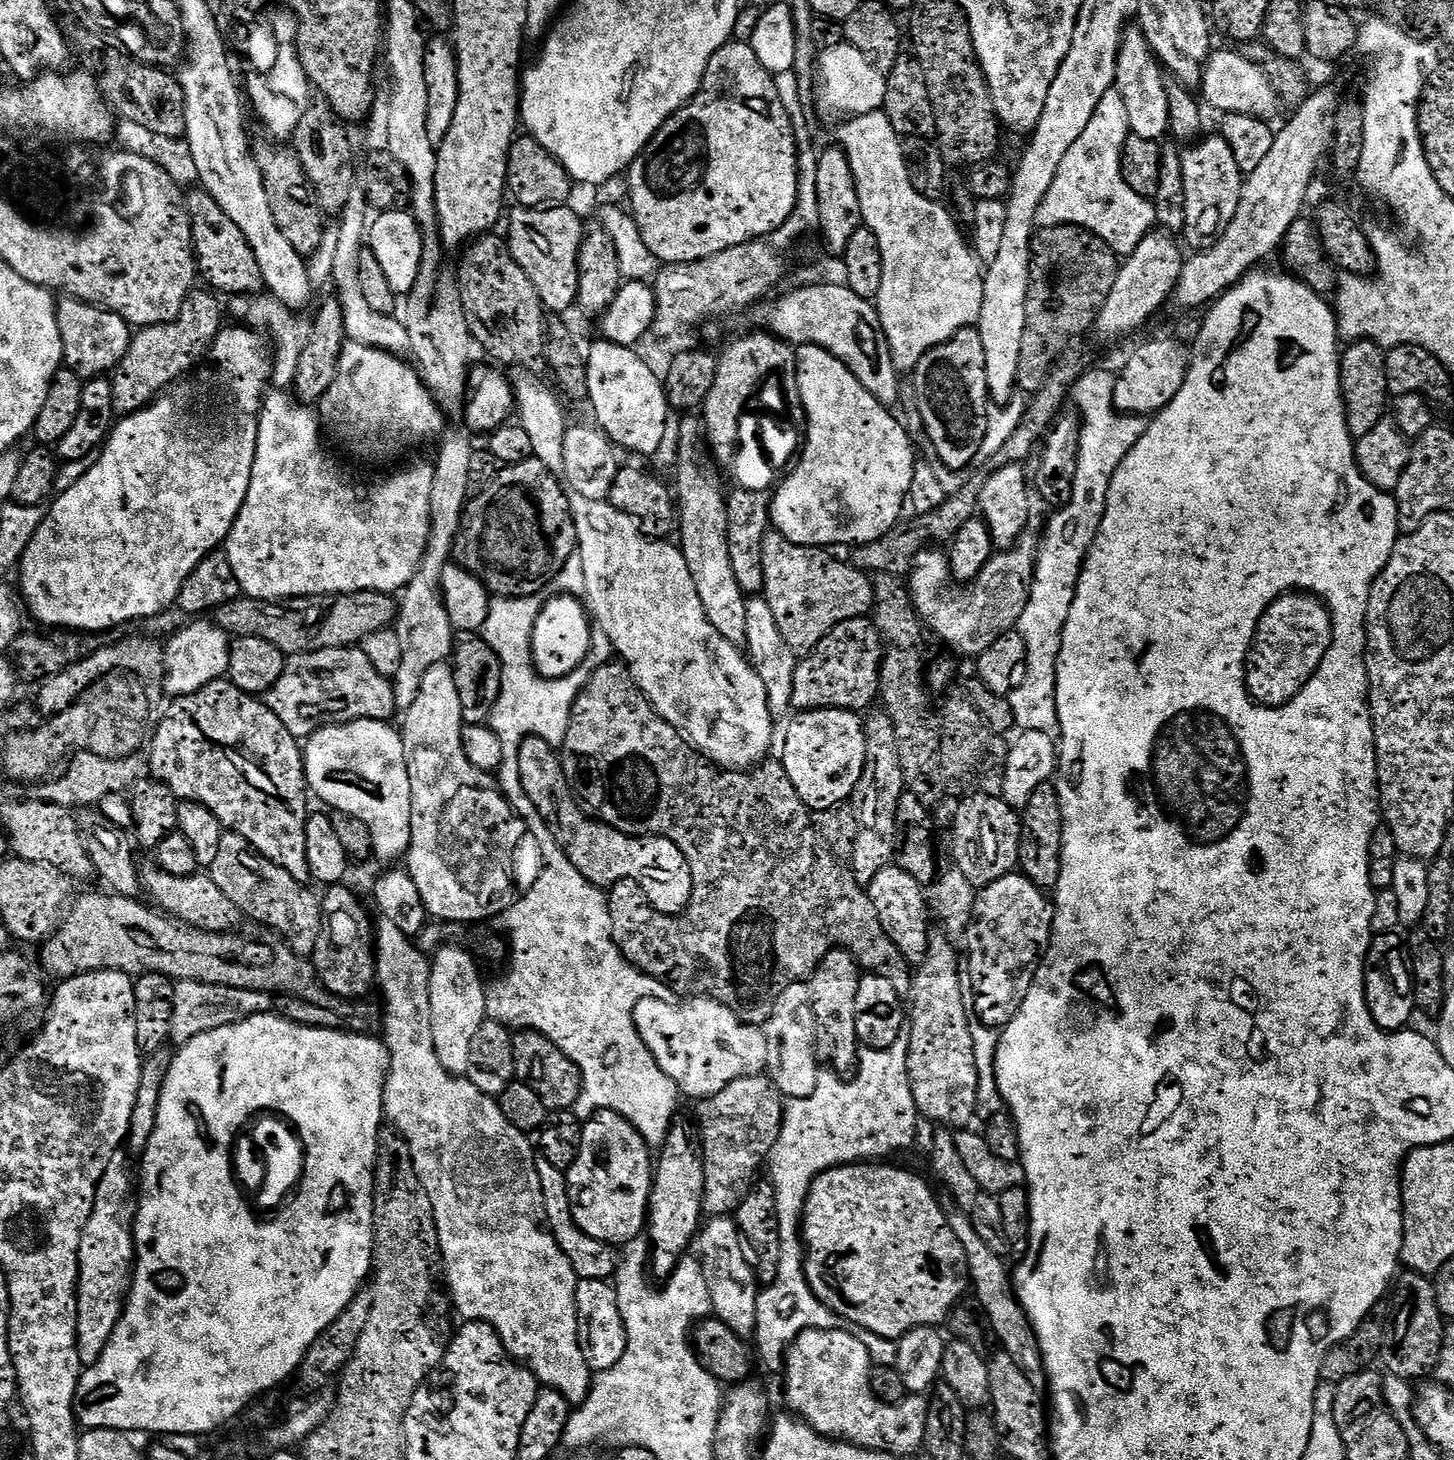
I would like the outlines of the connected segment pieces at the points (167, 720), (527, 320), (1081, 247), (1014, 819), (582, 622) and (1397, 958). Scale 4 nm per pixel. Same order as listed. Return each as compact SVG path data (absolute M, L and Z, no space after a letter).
M227 678L214 680L196 693L173 699L171 703L168 713L161 720L159 717L158 723L150 736L147 771L150 773L151 779L164 783L173 792L177 801L189 800L206 806L206 810L210 810L210 814L214 814L214 818L218 818L218 822L225 830L236 832L242 838L246 838L246 842L252 845L261 856L265 856L270 862L285 868L298 882L308 884L312 880L310 863L307 862L306 854L306 826L310 815L310 808L308 808L310 789L308 777L304 775L304 753L301 741L292 736L290 730L286 730L286 726L282 726L278 714L274 714L274 710L270 710L263 699L257 698L251 692L238 690L238 686L234 686L232 681Z
M485 234L474 239L463 249L464 257L460 260L460 286L458 293L465 314L468 316L469 328L481 349L485 348L496 360L504 364L521 364L521 369L536 370L540 360L546 356L546 309L534 282L522 270L522 266L512 257L508 241L503 235Z
M1056 224L1052 228L1041 228L1032 237L1032 263L1029 266L1029 290L1026 294L1026 324L1025 334L1022 337L1022 350L1021 361L1018 362L1018 372L1016 376L1016 382L1019 391L1024 394L1031 394L1037 392L1046 382L1046 378L1052 372L1052 366L1073 347L1072 339L1075 336L1080 336L1083 332L1092 332L1095 322L1099 317L1099 312L1104 306L1106 306L1106 298L1110 295L1110 290L1114 289L1115 279L1118 278L1120 267L1122 265L1121 257L1118 258L1117 249L1111 248L1108 243L1102 238L1098 238L1092 232L1088 232L1084 228L1079 228L1077 224Z
M975 794L976 796L968 796L956 808L956 817L952 820L952 856L956 859L955 867L960 869L963 875L969 879L976 890L985 888L987 884L992 884L1000 876L1007 876L1020 863L1020 821L1017 809L1011 808L1005 800L1000 796L985 796L983 794Z
M556 594L553 597L549 604L547 601L541 607L538 622L534 624L532 662L541 676L549 680L561 680L587 661L588 652L592 649L594 624L589 609L577 597L567 594Z
M1399 931L1382 932L1368 948L1368 961L1364 964L1364 993L1374 1022L1388 1032L1398 1032L1409 1027L1412 1012L1417 1011L1412 961L1405 937Z

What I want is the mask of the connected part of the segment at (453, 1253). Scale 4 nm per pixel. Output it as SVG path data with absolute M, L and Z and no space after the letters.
M382 1032L384 1045L388 1048L388 1077L384 1083L384 1114L387 1123L395 1131L400 1133L410 1146L410 1154L414 1158L414 1170L418 1170L418 1178L422 1178L422 1186L426 1186L426 1194L430 1194L430 1202L436 1219L438 1230L438 1242L442 1257L442 1272L448 1275L448 1288L452 1291L452 1298L456 1302L456 1308L464 1315L465 1321L481 1320L490 1326L502 1338L508 1355L517 1362L526 1362L529 1370L535 1374L537 1381L543 1387L553 1388L574 1406L578 1406L588 1396L592 1389L592 1377L594 1375L591 1366L586 1362L580 1345L578 1334L578 1314L576 1313L576 1285L578 1277L574 1266L570 1266L570 1258L558 1246L551 1231L546 1227L544 1219L544 1199L542 1198L542 1182L538 1178L537 1149L530 1141L529 1133L518 1130L518 1126L510 1126L506 1114L502 1114L499 1099L495 1096L487 1096L482 1090L478 1090L467 1075L452 1075L439 1061L438 1053L434 1048L433 1032Z

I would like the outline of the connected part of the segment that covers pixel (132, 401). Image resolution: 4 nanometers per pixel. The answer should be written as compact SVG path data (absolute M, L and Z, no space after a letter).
M193 291L186 298L176 320L141 328L133 335L126 358L122 358L111 377L110 391L117 417L132 416L148 407L161 394L167 393L171 389L168 387L182 379L203 356L205 359L209 355L216 335L222 331L226 312L223 307L220 309L221 297L215 291L200 291Z

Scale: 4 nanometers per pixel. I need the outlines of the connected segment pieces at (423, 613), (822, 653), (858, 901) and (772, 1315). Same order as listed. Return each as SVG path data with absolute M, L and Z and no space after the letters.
M465 429L462 430L452 430L445 436L438 458L434 460L435 480L430 500L431 532L426 554L414 578L401 591L398 600L394 629L400 640L402 660L392 676L392 681L396 706L402 712L414 704L426 671L430 670L431 666L445 663L453 655L456 643L456 631L444 604L443 576L455 549L464 507L472 488L470 460L474 454L474 444L468 436L470 434Z
M867 619L847 620L834 626L834 630L830 630L830 634L826 634L826 638L822 638L822 642L818 642L818 646L796 665L792 695L793 709L812 712L815 708L844 708L847 712L863 713L863 708L870 707L875 700L877 703L881 695L880 665L883 661L884 642L880 639L880 631Z
M623 662L603 664L589 675L588 683L585 684L572 707L572 717L562 745L562 763L566 778L573 792L576 793L576 799L591 815L598 820L603 820L611 828L628 832L632 836L665 836L670 842L674 842L674 846L678 846L678 850L682 850L690 866L692 901L689 902L688 909L678 916L664 915L658 911L649 902L648 896L641 887L630 879L623 879L622 882L616 883L608 894L612 936L620 952L636 968L662 981L666 987L672 989L673 993L680 995L681 992L681 997L684 998L706 996L710 1000L717 1000L719 1004L727 1006L742 1023L763 1026L773 1016L774 1006L778 998L782 998L782 990L786 990L786 986L791 984L805 983L811 979L822 958L837 946L843 946L851 952L852 957L865 973L886 978L886 982L890 982L890 986L894 986L894 990L898 990L902 998L913 991L913 965L909 964L902 950L898 950L898 946L890 942L890 934L882 930L882 922L878 922L878 914L865 887L857 882L851 869L825 847L816 832L811 809L808 809L798 798L798 792L794 789L789 775L786 774L783 763L765 762L755 770L723 770L716 767L712 761L700 755L677 728L670 726L670 722L666 722L654 711L651 702L644 696L644 691L638 687L635 678L632 677L632 669Z
M907 1035L899 1036L894 1046L889 1048L860 1049L860 1066L852 1080L840 1079L831 1070L821 1071L818 1086L814 1086L814 1094L810 1098L785 1099L782 1130L778 1142L771 1148L766 1161L766 1172L775 1192L779 1228L781 1232L781 1256L777 1265L775 1279L761 1291L758 1298L758 1314L754 1344L757 1349L768 1352L768 1364L776 1370L783 1369L784 1358L788 1355L788 1347L798 1336L811 1328L837 1327L838 1317L818 1299L814 1290L810 1290L808 1279L804 1273L806 1249L802 1239L802 1221L804 1207L810 1194L810 1186L831 1168L840 1168L844 1164L857 1162L876 1162L888 1158L891 1152L900 1152L908 1148L916 1140L916 1120L918 1113L914 1094L910 1090L910 1078L907 1070Z

